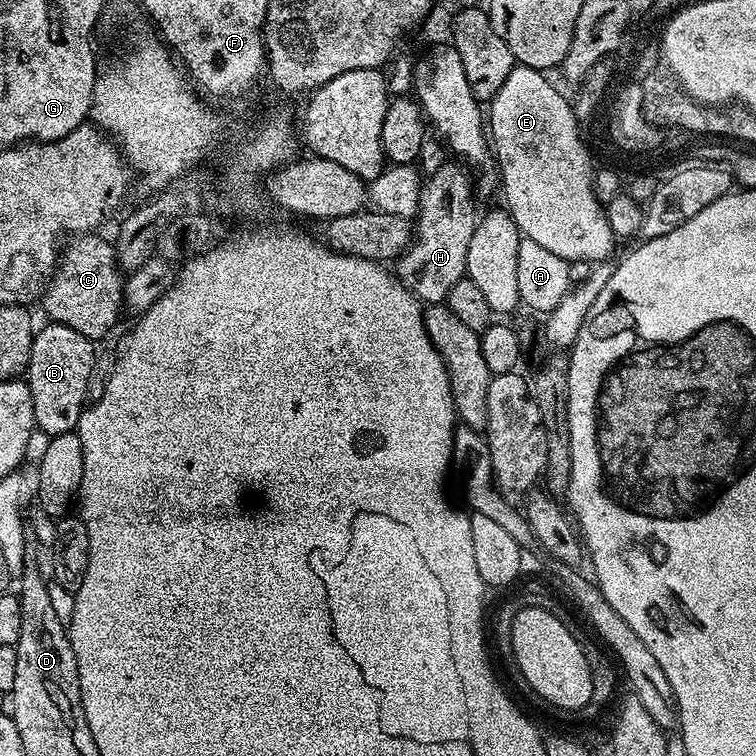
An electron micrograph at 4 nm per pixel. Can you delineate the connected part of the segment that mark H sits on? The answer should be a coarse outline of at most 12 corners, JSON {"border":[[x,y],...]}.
{"border":[[445,163],[423,181],[396,279],[425,305],[466,276],[478,211]]}

